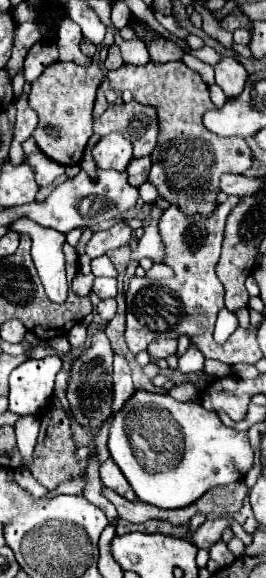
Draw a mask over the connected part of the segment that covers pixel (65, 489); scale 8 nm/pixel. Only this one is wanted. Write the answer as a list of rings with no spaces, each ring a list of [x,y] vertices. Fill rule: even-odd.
[[[82,472],[80,476],[74,476],[72,480],[60,482],[54,490],[46,494],[46,498],[54,498],[60,494],[84,494],[84,488],[86,488],[86,472]]]

